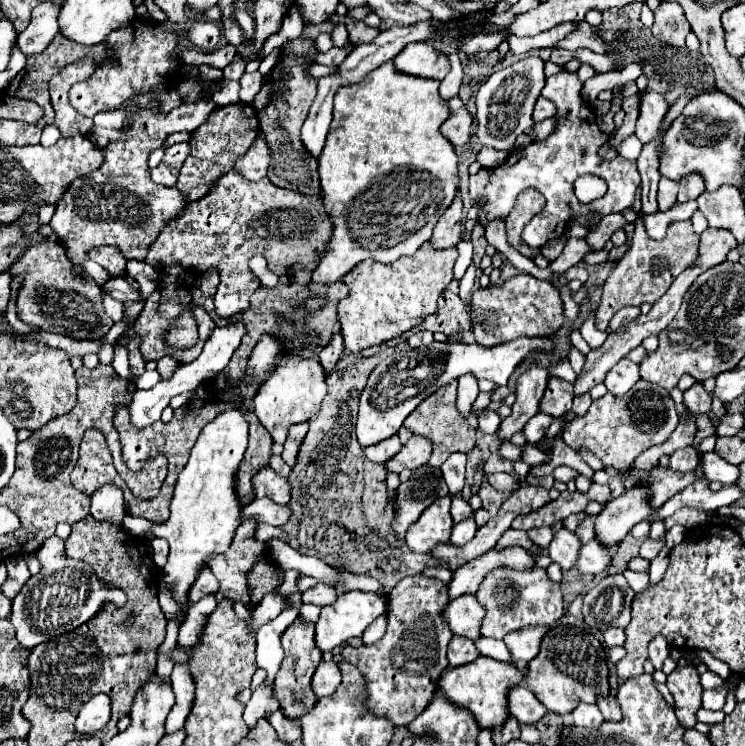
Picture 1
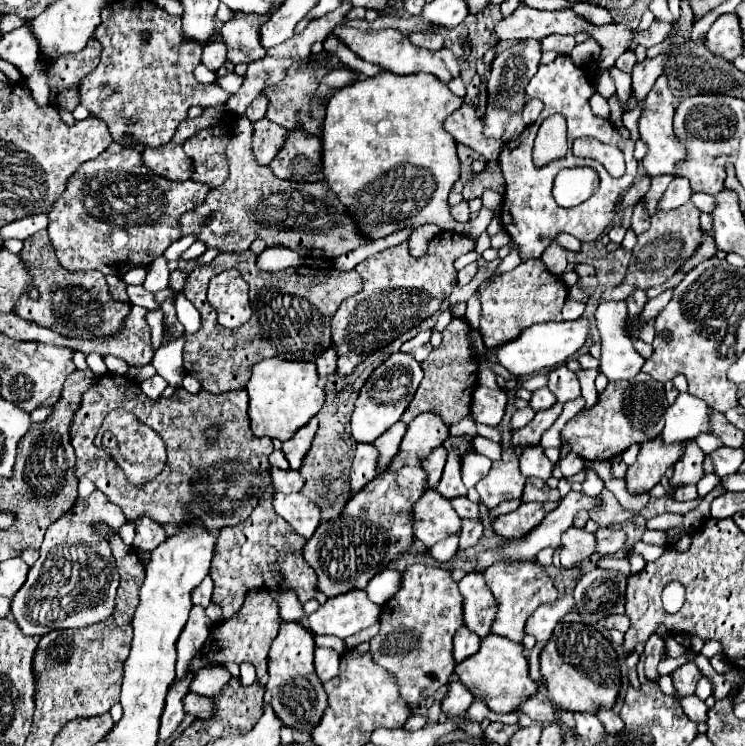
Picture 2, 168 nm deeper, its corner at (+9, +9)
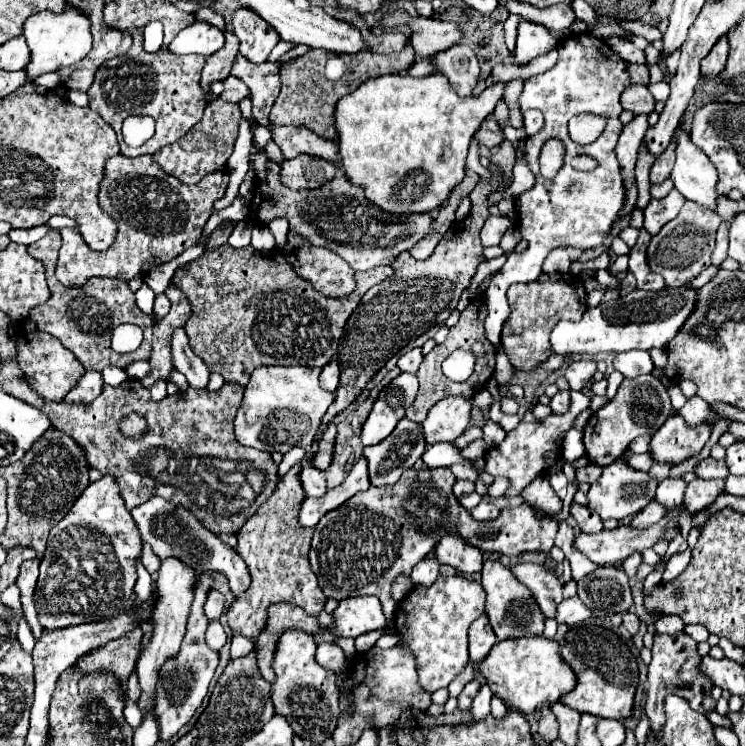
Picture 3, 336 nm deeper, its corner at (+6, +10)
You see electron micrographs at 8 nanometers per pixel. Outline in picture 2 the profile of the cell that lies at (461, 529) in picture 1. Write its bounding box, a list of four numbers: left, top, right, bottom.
[428,536,458,562]

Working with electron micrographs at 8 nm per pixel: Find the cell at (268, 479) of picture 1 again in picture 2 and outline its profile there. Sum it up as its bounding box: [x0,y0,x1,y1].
[270,468,304,494]

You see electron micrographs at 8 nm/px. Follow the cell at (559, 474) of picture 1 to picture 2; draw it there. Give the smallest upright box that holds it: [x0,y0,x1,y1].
[558,452,584,478]

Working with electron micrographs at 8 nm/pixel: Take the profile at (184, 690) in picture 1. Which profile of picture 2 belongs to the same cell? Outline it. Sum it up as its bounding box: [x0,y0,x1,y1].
[176,606,212,678]

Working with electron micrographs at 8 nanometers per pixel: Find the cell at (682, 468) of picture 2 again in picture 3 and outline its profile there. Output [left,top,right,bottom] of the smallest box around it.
[695,457,729,479]

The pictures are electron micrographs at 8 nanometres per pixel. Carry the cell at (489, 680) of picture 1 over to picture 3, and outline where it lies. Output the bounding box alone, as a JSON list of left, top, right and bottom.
[479,637,577,713]

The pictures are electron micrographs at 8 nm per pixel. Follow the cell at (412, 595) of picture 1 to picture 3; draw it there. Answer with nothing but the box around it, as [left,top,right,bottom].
[395,575,485,693]

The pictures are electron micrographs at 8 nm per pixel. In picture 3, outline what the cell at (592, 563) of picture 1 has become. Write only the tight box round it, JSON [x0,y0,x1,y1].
[631,501,665,529]

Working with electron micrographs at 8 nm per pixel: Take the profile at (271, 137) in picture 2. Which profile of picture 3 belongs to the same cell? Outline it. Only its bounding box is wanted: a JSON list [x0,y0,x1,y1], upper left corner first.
[271,127,341,165]

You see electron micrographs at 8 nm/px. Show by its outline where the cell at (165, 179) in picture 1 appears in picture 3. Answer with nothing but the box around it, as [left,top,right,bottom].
[153,97,241,185]

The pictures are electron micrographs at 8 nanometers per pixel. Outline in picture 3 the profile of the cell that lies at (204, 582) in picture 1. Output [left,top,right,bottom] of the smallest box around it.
[205,589,225,621]

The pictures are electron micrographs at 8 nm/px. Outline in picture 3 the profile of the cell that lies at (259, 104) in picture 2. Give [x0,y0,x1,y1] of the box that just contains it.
[231,55,281,127]

